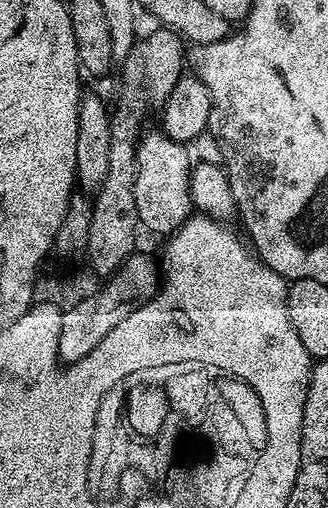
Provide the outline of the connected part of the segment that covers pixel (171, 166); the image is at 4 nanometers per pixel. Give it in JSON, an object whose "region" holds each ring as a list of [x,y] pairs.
{"region":[[[145,130],[136,148],[136,180],[134,181],[134,201],[138,201],[138,217],[145,228],[160,235],[171,236],[188,219],[194,208],[190,197],[190,177],[194,159],[188,156],[185,144],[171,139],[163,130]]]}

